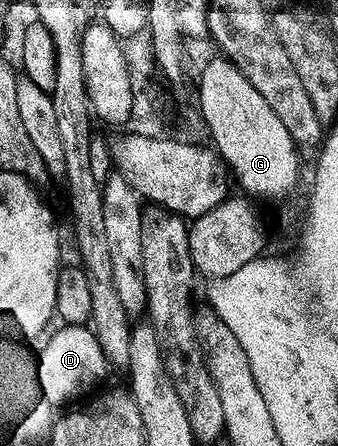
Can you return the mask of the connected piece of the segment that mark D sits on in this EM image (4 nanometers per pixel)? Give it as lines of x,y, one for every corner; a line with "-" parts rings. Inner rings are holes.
64,325
60,329
61,331
54,332
52,336
49,334
43,340
44,348
41,349
40,355
38,354
36,379
40,383
45,404
68,403
71,399
78,398
83,391
90,390
107,373
110,365
110,359
104,355
92,329
84,325

